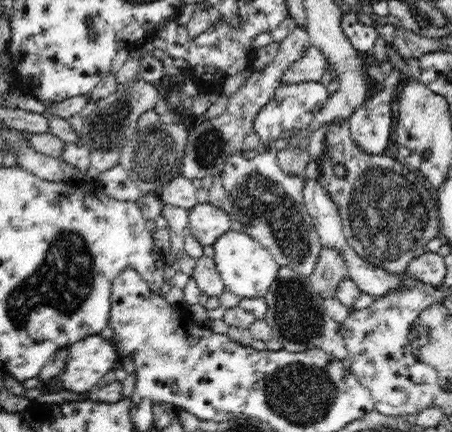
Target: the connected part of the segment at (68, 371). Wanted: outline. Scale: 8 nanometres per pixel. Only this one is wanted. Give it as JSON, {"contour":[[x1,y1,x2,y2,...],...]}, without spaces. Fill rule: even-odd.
{"contour":[[100,335,88,336,67,348,68,358,59,379,65,390,77,394,92,391,94,385,120,361,111,340]]}

